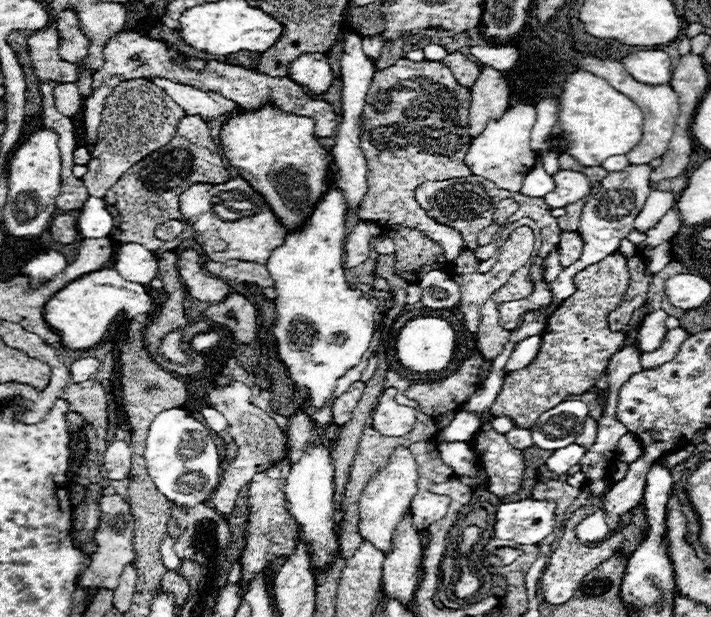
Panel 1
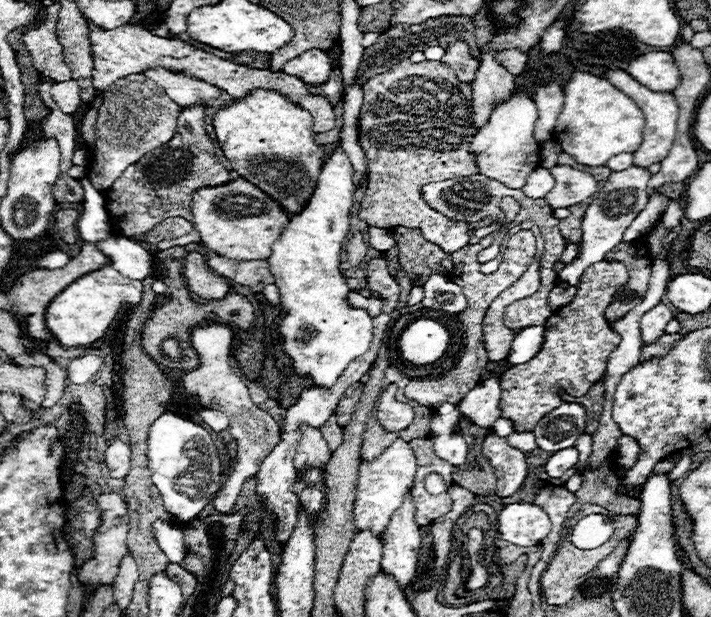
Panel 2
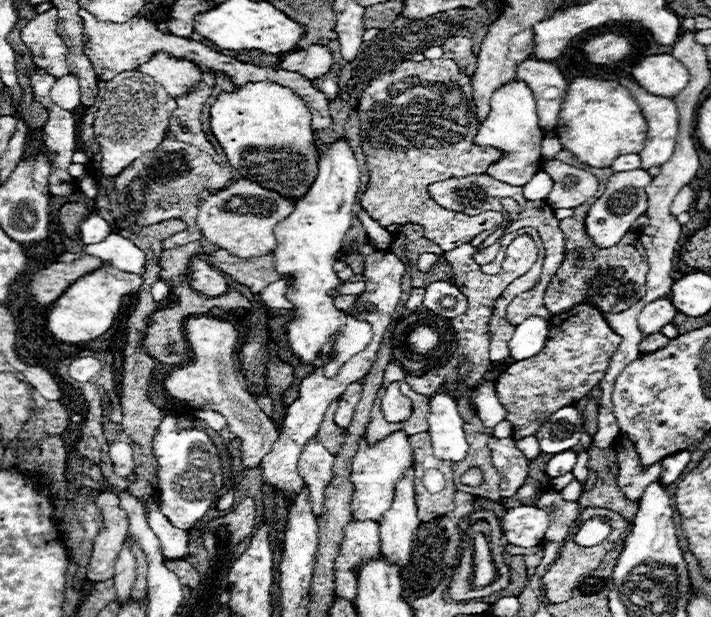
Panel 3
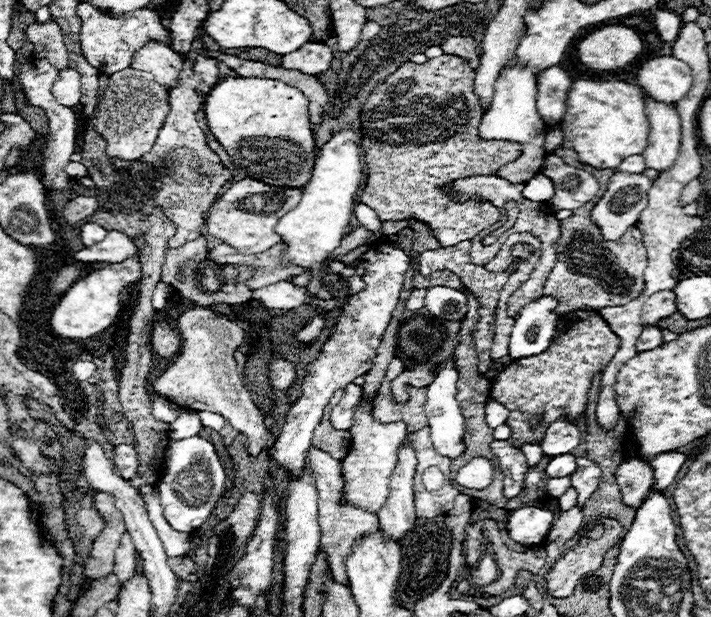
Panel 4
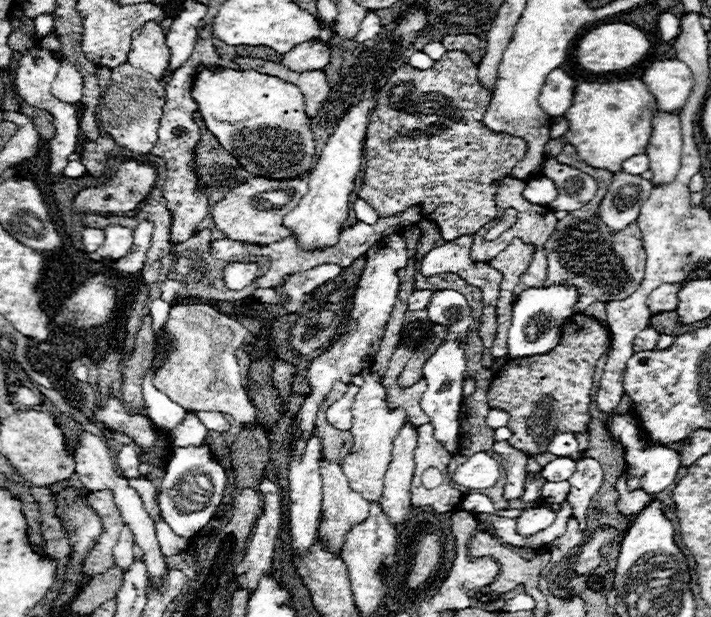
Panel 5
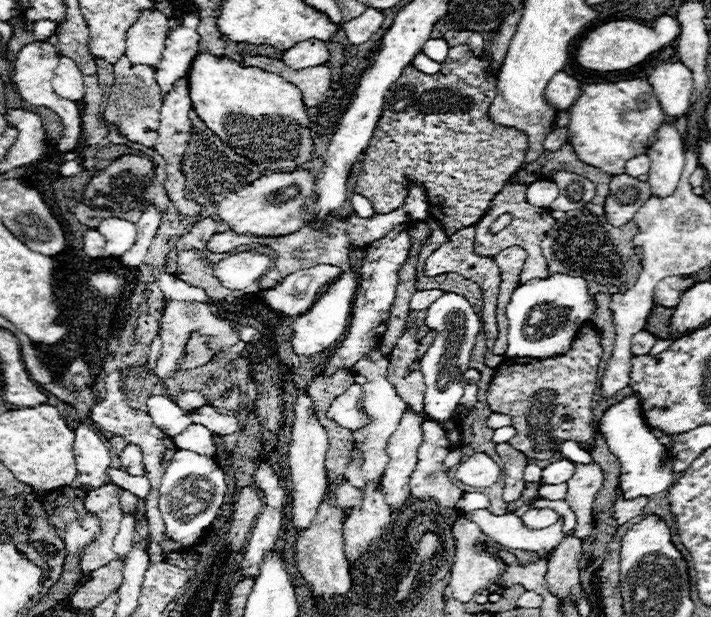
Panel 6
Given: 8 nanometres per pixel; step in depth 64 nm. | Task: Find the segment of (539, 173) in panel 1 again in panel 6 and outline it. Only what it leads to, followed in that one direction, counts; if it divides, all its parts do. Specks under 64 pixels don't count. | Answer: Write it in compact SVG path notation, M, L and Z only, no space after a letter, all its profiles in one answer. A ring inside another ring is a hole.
M550 180L530 184L528 190L526 190L526 198L528 198L528 202L532 202L534 206L550 208L550 204L558 198L558 186L556 186L554 182L550 182Z

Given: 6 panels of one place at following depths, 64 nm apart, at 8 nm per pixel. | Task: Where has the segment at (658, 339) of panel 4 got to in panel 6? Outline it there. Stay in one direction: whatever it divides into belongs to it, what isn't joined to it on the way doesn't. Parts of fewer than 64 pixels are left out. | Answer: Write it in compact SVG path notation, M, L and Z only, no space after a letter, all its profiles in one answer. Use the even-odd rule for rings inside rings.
M642 330L642 332L638 332L638 334L632 338L632 354L634 354L634 356L648 354L654 344L656 344L656 338L654 338L650 332Z

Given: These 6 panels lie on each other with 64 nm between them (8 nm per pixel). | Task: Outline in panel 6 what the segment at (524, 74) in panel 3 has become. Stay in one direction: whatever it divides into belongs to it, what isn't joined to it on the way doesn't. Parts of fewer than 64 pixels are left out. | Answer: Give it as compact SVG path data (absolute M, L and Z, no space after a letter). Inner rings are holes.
M558 72L556 76L554 76L554 80L552 80L552 84L548 84L548 92L546 92L546 96L548 96L548 102L556 108L556 110L566 110L566 108L570 108L576 100L578 100L578 96L582 94L580 88L582 84L578 82L578 80L574 80L572 76L568 76L566 72Z

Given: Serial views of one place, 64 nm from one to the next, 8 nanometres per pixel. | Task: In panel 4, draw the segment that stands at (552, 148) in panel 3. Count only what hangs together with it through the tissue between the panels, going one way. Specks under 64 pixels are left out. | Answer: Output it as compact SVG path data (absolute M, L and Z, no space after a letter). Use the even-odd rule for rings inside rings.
M552 126L552 128L550 128L550 132L548 132L548 136L546 136L546 144L544 144L546 152L548 152L548 154L552 154L556 148L560 148L562 138L564 138L564 134L562 134L560 126Z

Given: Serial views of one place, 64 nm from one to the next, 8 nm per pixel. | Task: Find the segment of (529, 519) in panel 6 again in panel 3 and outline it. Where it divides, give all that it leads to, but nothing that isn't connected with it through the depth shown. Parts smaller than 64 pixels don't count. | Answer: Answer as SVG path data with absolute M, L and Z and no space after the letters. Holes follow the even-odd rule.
M536 506L510 508L502 516L502 530L506 540L522 548L538 546L548 530L548 524L548 514Z

